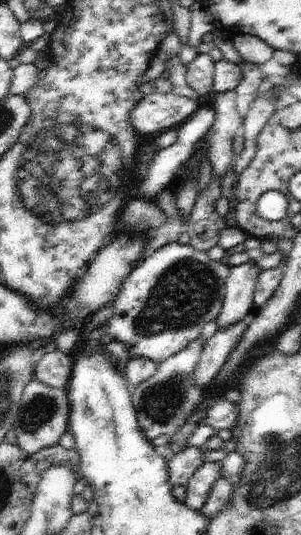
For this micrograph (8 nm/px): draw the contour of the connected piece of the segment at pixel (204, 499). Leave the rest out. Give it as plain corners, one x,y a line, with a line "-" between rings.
207,462
190,481
185,503
192,509
202,512
209,503
218,481
222,479
222,463

